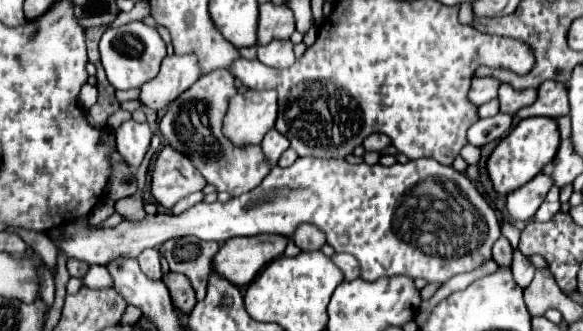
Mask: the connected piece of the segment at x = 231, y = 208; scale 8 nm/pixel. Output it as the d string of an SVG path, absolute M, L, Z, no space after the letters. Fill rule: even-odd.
M297 158L293 166L281 168L275 166L265 180L247 194L231 198L229 202L213 202L213 204L197 204L183 214L157 214L145 216L137 222L121 222L115 228L91 228L79 224L67 224L63 230L53 228L47 232L51 242L57 246L59 254L67 258L77 258L87 264L107 264L111 258L121 256L139 256L145 248L157 248L159 244L181 238L181 236L197 236L201 240L225 242L237 236L257 236L257 234L283 234L291 236L295 226L301 222L309 222L325 232L327 244L335 248L335 252L347 252L357 258L361 268L361 278L367 282L375 282L385 276L409 276L423 278L427 282L447 282L455 274L471 272L491 260L493 242L501 236L501 226L495 210L485 202L475 184L461 172L451 166L437 164L433 158L409 160L407 164L349 164L343 158L323 160L323 158ZM467 220L475 220L471 228L467 228Z

